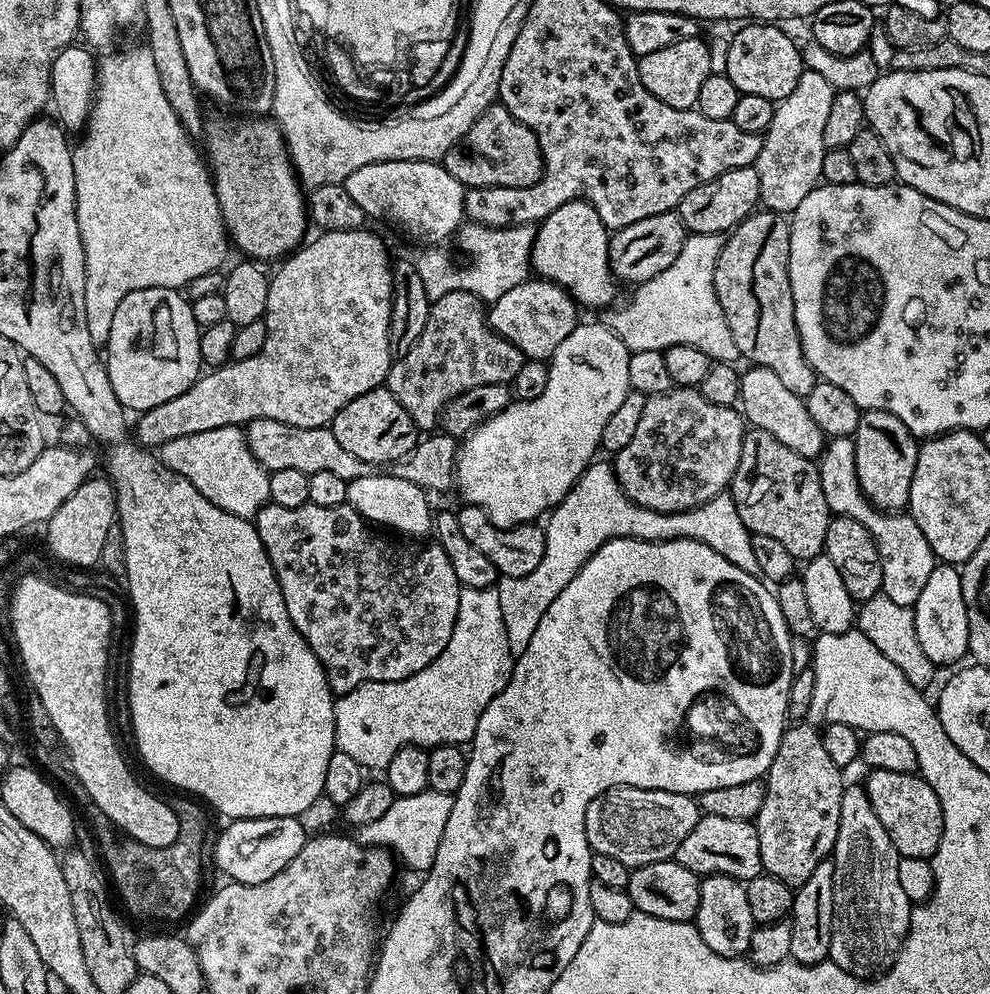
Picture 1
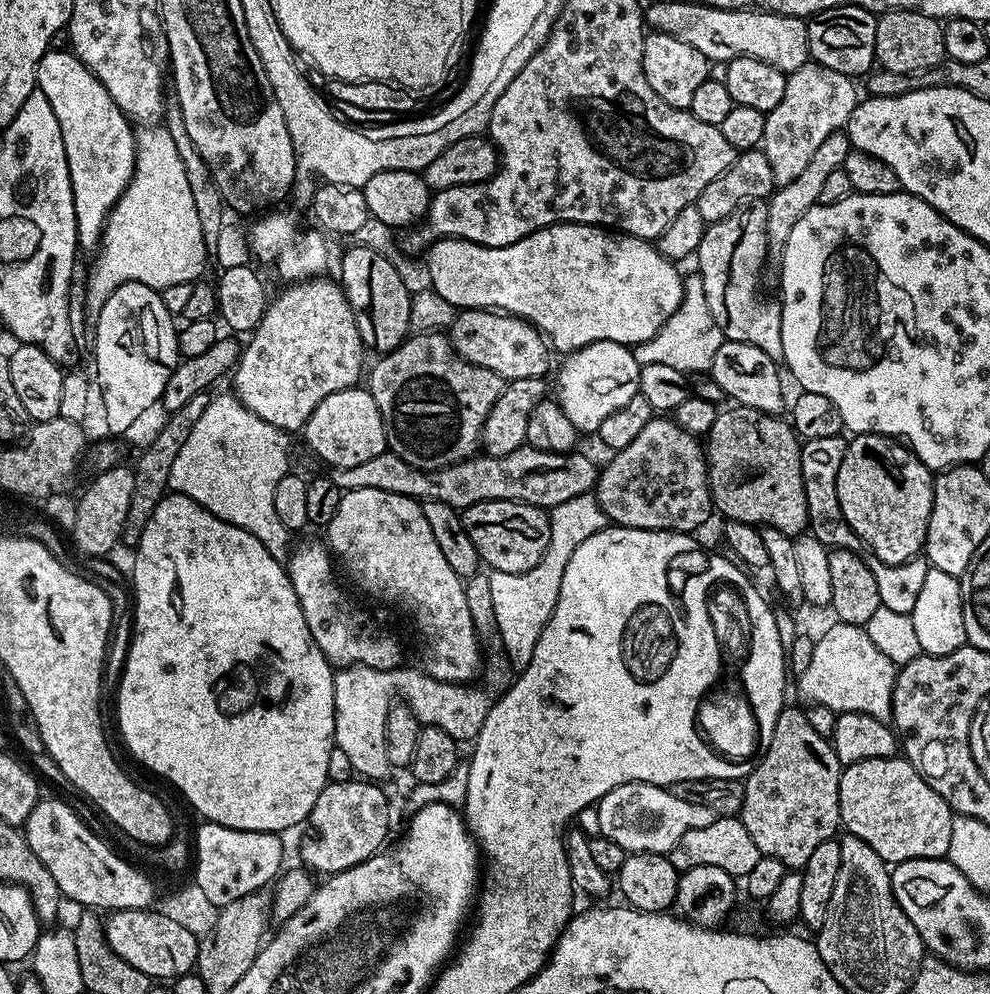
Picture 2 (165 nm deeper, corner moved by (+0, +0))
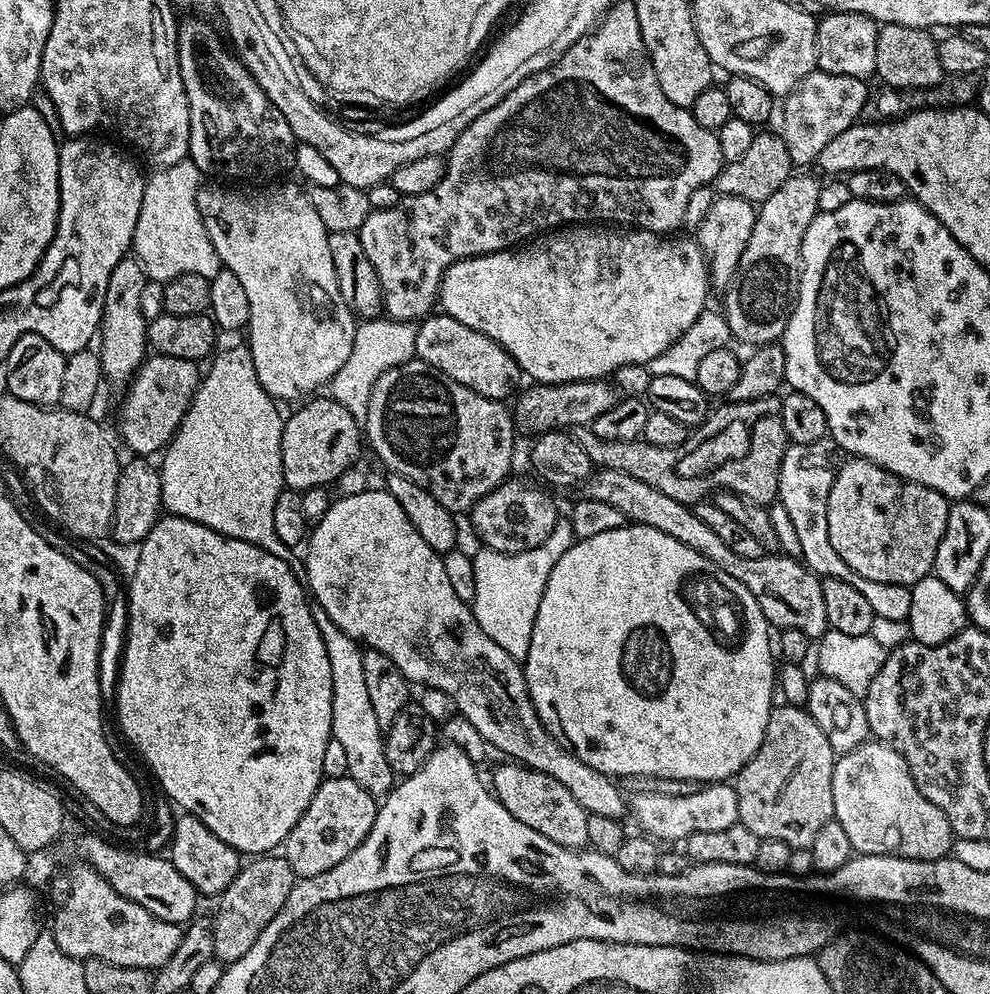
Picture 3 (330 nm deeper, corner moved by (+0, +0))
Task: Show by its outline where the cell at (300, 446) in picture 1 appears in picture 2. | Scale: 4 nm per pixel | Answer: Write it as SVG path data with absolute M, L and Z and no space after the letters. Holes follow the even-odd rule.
M527 446L501 456L477 454L468 460L439 468L437 472L423 472L402 462L398 454L386 450L358 466L338 468L331 473L332 480L338 482L344 492L373 487L375 490L390 491L391 494L410 496L419 502L446 502L446 506L457 510L487 500L516 500L519 504L551 510L562 506L562 502L570 502L570 498L589 495L596 487L597 475L598 464L583 456L580 450L547 452Z

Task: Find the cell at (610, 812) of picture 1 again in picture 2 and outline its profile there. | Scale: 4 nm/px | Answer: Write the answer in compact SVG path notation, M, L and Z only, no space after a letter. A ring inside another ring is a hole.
M623 784L610 790L595 805L596 824L599 835L610 838L610 842L618 842L622 850L629 854L634 852L658 852L667 854L671 848L686 834L686 830L698 830L698 826L710 826L716 820L714 810L706 810L706 806L694 806L694 802L685 802L683 798L674 798L674 794L659 784Z

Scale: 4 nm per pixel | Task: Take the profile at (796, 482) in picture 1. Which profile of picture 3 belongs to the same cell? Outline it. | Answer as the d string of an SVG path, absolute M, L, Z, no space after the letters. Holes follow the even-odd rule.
M779 395L737 404L724 402L721 408L713 407L704 421L695 430L689 431L688 437L676 448L650 446L650 442L642 438L630 442L606 442L606 438L598 438L598 434L594 434L591 427L571 429L570 435L578 442L578 446L582 446L582 450L586 450L590 462L596 468L622 470L622 474L639 478L649 486L654 486L654 490L662 490L662 494L667 494L683 504L695 506L723 490L750 498L750 502L755 504L768 506L778 497L778 474L784 452L790 443L782 426L780 402Z

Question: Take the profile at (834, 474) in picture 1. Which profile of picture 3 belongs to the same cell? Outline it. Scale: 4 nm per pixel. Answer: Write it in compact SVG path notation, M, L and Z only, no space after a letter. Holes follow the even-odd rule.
M831 438L805 444L789 443L784 452L778 474L778 503L786 506L790 519L794 521L794 531L798 534L800 547L799 559L805 568L809 568L821 578L842 578L842 582L850 582L850 586L854 586L854 590L859 590L866 597L866 602L870 602L873 616L907 620L912 597L912 589L909 585L870 582L870 578L862 578L862 574L854 574L850 566L846 566L846 562L838 558L838 550L830 546L826 510L830 502L830 486L834 486L838 467L836 456L838 457L838 449Z

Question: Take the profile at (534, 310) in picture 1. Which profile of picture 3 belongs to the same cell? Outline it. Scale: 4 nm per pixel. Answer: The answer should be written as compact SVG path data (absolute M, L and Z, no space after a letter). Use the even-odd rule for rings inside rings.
M432 314L419 321L415 359L434 366L434 370L442 370L454 382L462 382L462 386L470 386L470 390L486 398L507 401L521 387L518 362L503 346L486 338L486 334L478 334L478 330L470 330L470 326L462 326L458 318L443 314Z

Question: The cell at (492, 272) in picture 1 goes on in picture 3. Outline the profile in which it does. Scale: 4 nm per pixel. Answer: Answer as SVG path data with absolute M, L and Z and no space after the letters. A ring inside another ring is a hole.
M368 318L361 321L355 330L353 349L343 366L330 382L332 398L342 403L355 420L364 424L369 412L369 398L373 384L394 366L413 359L416 352L418 326L415 321Z

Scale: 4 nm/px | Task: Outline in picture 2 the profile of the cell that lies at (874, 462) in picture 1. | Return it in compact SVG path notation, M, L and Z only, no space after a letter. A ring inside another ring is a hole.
M856 434L848 440L848 449L842 458L842 466L838 466L838 506L842 506L842 518L850 526L850 530L854 534L858 534L858 538L864 543L865 549L871 555L879 558L884 564L905 564L907 560L913 560L914 557L921 555L924 547L924 539L926 538L926 530L930 522L930 510L934 502L934 479L933 469L928 468L913 453L907 444L892 439L891 436L883 436L882 434Z

